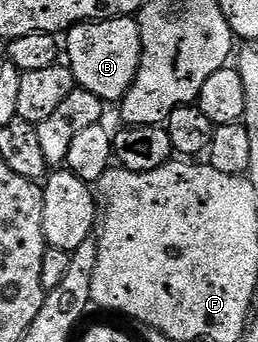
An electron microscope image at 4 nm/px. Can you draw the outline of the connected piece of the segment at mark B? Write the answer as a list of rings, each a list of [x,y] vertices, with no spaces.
[[[135,17],[96,19],[76,23],[65,35],[65,63],[71,68],[76,84],[93,93],[104,104],[118,104],[133,85],[141,61],[141,33]]]

